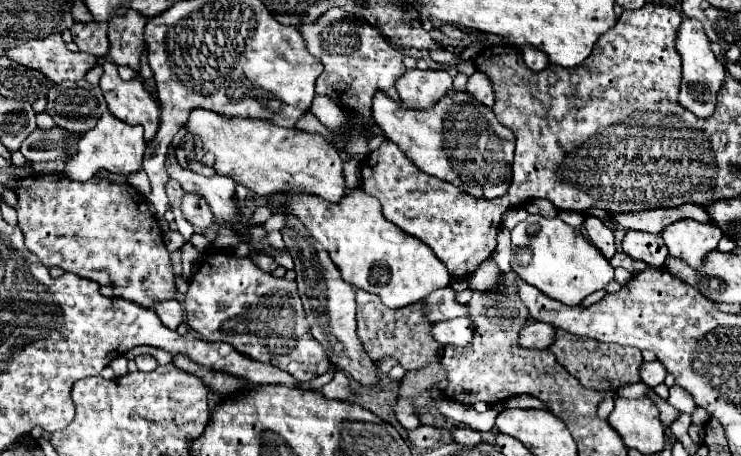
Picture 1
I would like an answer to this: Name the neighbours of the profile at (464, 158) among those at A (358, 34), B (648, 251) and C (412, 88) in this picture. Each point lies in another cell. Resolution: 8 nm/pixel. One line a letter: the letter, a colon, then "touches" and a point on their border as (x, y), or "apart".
A: touches (386, 95)
B: apart
C: touches (427, 107)

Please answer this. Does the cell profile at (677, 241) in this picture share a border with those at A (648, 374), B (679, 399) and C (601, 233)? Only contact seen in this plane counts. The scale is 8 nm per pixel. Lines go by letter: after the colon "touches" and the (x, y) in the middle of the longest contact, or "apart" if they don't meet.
A: apart
B: apart
C: apart

